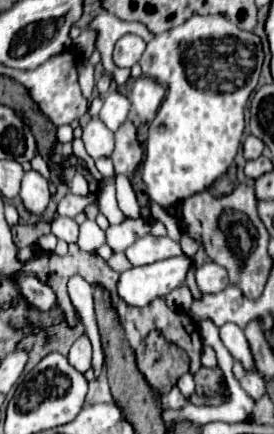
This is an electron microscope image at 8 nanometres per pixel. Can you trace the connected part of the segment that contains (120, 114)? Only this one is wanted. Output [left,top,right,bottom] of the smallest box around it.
[98,91,130,131]

